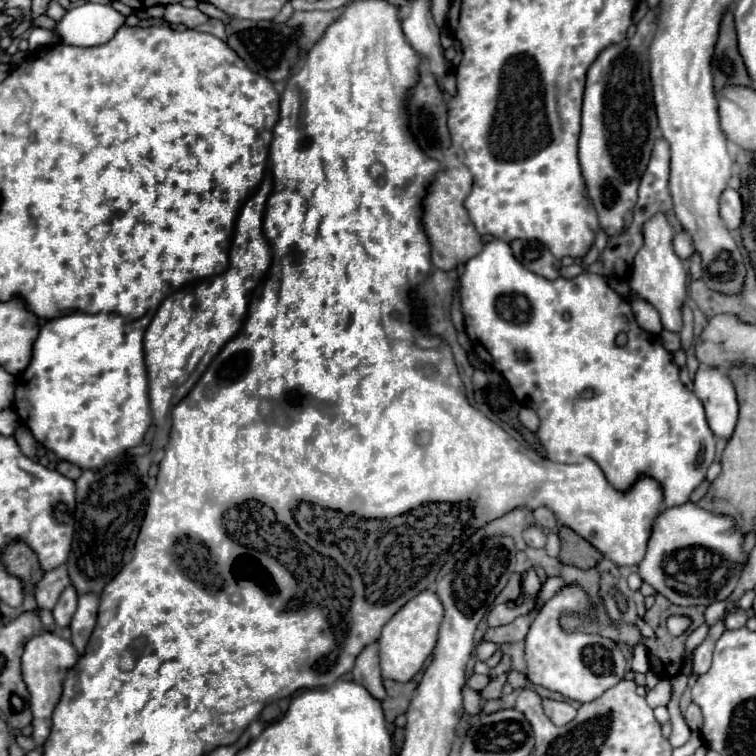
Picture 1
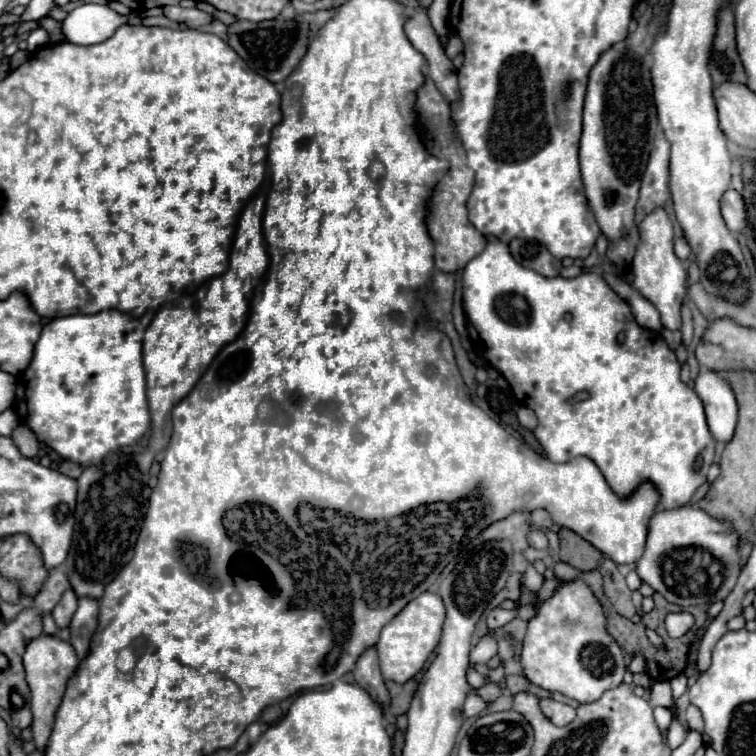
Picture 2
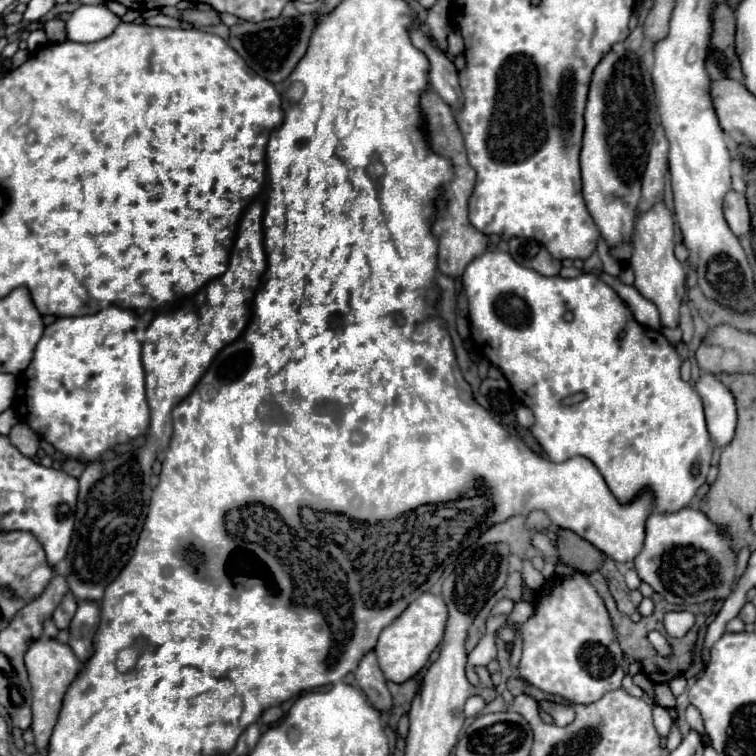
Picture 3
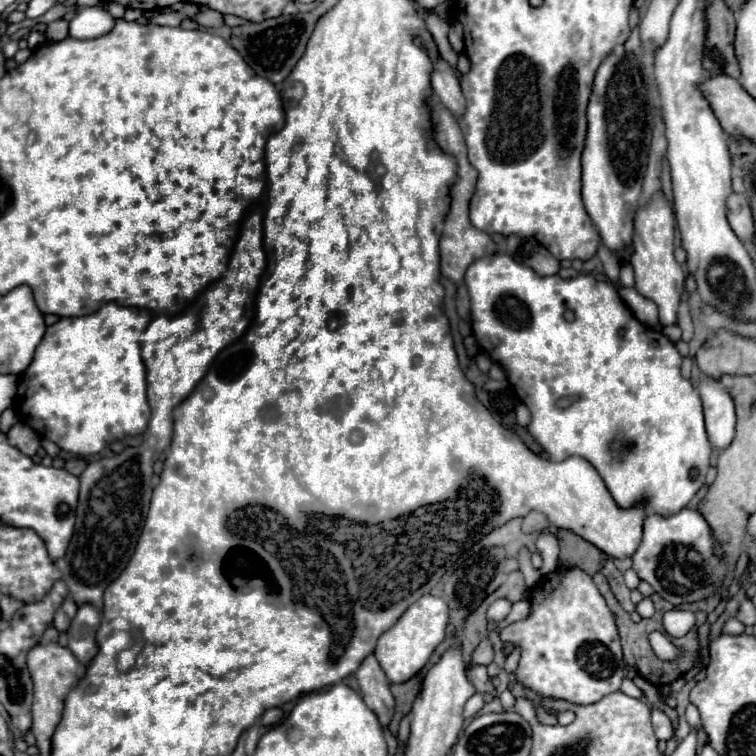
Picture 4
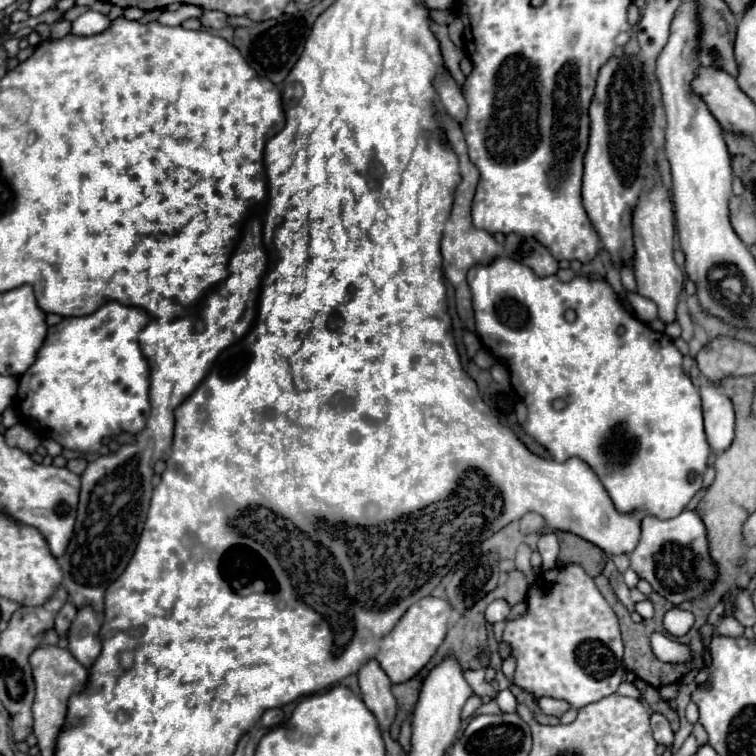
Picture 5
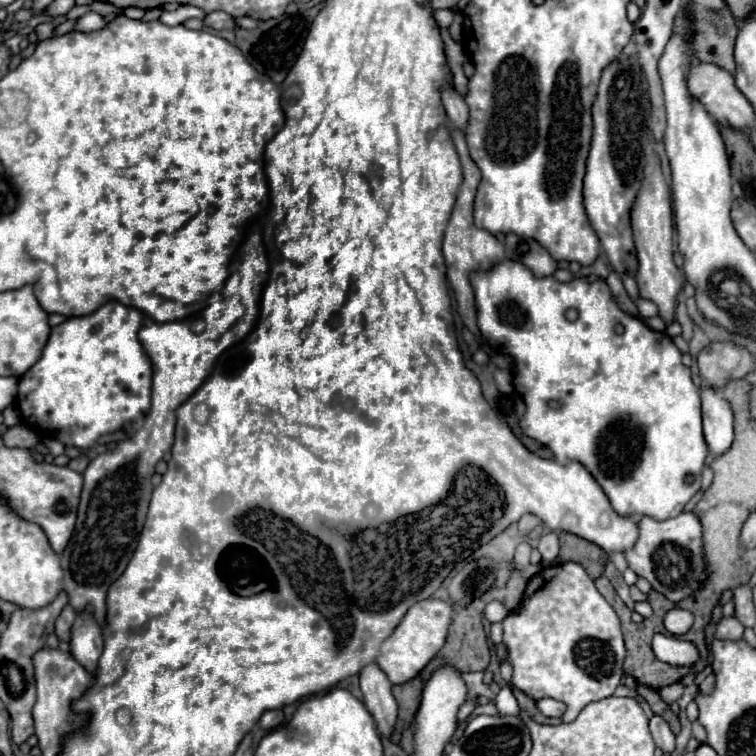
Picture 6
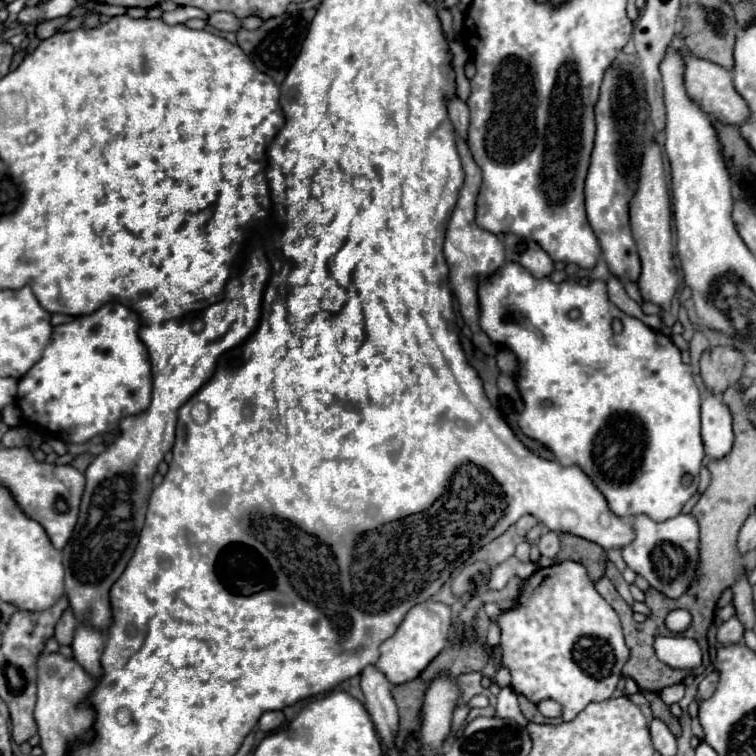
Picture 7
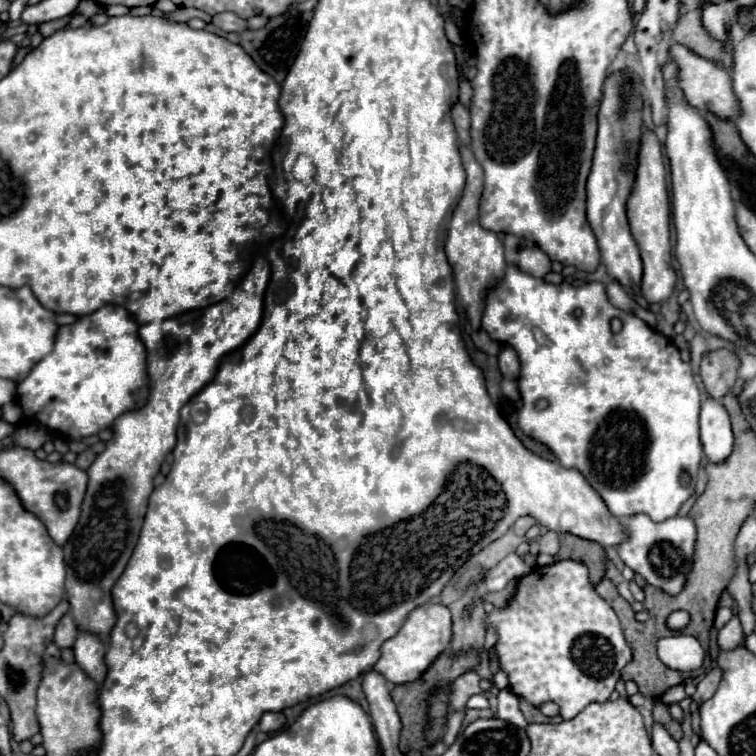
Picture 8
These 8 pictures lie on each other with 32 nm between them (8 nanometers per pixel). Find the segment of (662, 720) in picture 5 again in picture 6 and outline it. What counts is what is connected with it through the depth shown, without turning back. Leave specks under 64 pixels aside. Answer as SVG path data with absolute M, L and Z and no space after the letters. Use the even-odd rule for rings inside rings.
M652 716L650 732L658 748L662 748L664 752L674 752L674 734L666 720L662 720L662 716Z

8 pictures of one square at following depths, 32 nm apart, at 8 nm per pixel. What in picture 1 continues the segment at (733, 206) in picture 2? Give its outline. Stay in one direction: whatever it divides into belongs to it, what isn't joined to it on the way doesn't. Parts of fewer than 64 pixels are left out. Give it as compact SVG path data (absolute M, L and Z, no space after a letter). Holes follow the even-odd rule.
M726 188L722 192L722 196L720 196L720 216L730 230L740 228L740 224L742 224L742 200L740 200L740 194L736 190Z

